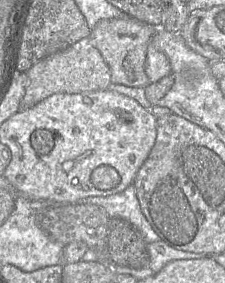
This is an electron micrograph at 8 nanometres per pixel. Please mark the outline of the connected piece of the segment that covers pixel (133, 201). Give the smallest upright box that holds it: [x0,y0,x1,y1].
[79,185,161,243]

